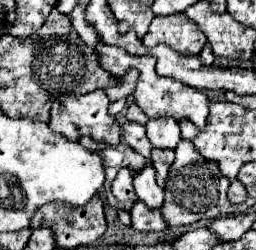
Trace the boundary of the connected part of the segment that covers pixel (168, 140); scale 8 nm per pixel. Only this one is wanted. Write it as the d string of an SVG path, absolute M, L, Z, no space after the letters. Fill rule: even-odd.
M167 116L149 118L145 128L147 128L147 138L157 148L175 148L181 140L179 122L173 118L167 118Z

